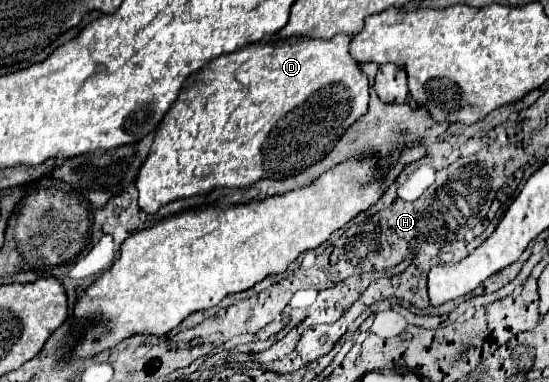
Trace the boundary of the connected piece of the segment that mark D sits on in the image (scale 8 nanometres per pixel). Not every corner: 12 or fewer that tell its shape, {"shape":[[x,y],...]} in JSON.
{"shape":[[353,35],[193,73],[139,207],[287,179],[367,113]]}

